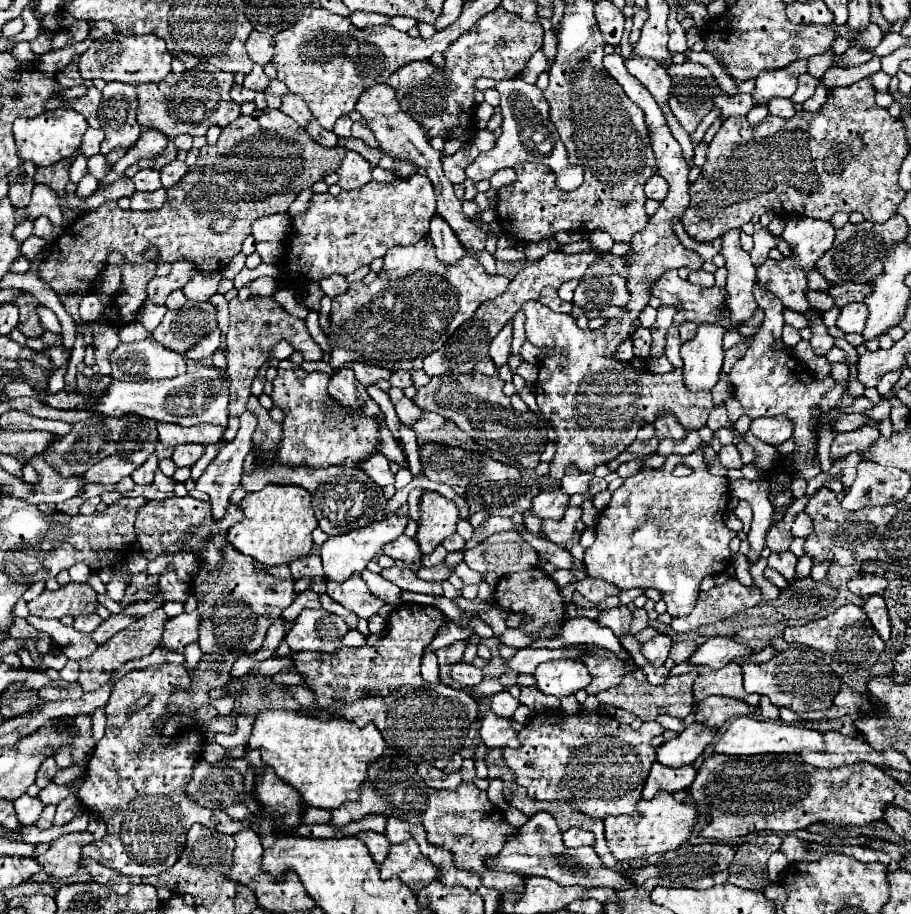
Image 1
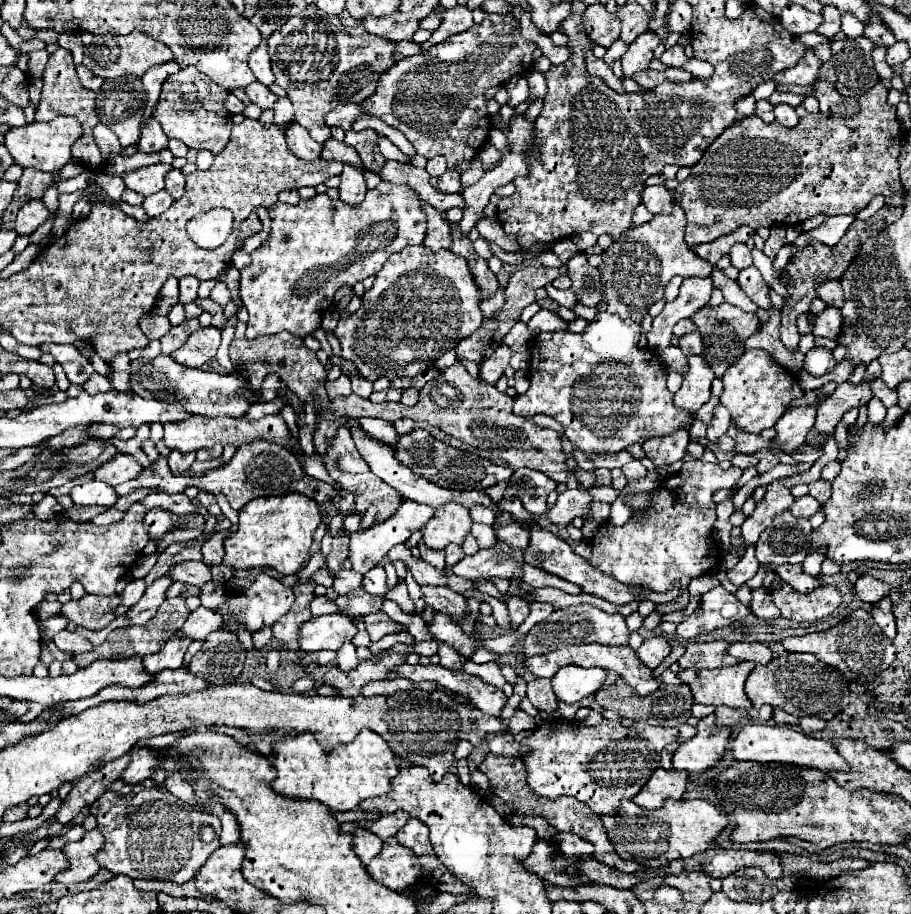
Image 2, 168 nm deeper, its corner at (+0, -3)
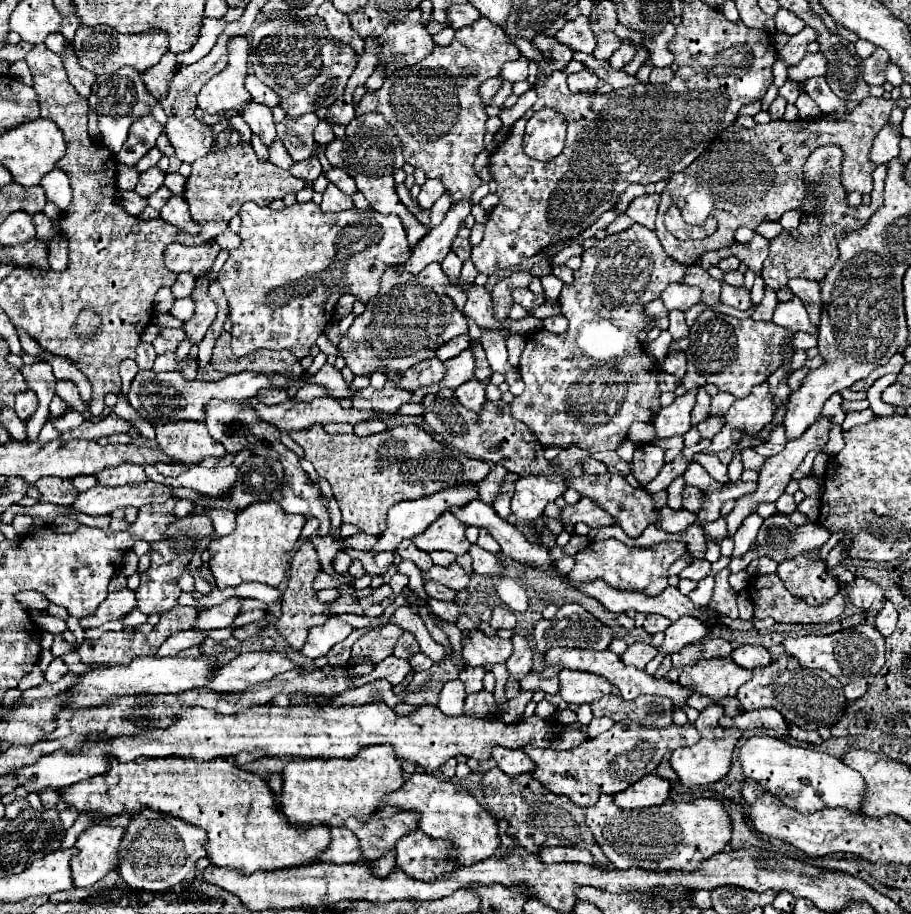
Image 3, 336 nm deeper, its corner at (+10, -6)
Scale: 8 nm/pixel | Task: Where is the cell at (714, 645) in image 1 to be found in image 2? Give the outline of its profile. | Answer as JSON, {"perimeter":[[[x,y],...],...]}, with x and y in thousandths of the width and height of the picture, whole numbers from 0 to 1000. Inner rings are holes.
{"perimeter":[[[810,702],[799,709],[799,716],[810,722],[823,722],[828,726],[843,726],[847,722],[847,711],[836,702]]]}

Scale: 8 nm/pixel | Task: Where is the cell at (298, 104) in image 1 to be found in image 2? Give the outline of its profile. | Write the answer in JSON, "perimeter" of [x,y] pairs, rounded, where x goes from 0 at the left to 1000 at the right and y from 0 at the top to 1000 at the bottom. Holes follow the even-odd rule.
{"perimeter":[[[321,133],[316,140],[314,140],[314,155],[316,155],[316,162],[323,171],[332,173],[332,175],[351,175],[353,171],[353,160],[349,155],[345,155],[338,144],[334,144],[334,140],[329,140],[329,136]]]}

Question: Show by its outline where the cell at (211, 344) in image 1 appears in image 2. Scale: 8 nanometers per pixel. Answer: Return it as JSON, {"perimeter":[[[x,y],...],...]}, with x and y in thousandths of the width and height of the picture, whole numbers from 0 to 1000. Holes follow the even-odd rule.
{"perimeter":[[[220,359],[217,363],[213,363],[206,374],[191,383],[187,387],[189,394],[210,403],[220,403],[228,394],[233,394],[237,389],[237,385],[243,374],[243,360]]]}

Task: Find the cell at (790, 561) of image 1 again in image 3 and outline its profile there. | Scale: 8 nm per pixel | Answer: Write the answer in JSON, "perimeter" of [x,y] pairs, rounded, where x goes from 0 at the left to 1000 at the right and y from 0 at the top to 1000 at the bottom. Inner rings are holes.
{"perimeter":[[[896,601],[876,607],[874,612],[863,612],[854,618],[852,627],[872,653],[878,653],[889,662],[902,662],[920,649],[920,636],[909,629]]]}

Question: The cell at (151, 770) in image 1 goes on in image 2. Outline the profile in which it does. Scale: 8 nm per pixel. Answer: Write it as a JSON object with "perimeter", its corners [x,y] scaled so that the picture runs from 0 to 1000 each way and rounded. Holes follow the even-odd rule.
{"perimeter":[[[160,862],[160,864],[156,864],[154,869],[149,869],[147,873],[132,873],[132,871],[127,869],[127,867],[114,867],[114,869],[112,869],[112,871],[110,871],[110,873],[108,873],[108,875],[105,875],[105,877],[103,877],[101,882],[99,882],[99,888],[101,888],[101,891],[103,891],[103,893],[108,895],[108,908],[110,908],[110,910],[114,912],[114,917],[116,917],[116,923],[114,923],[114,928],[112,928],[112,930],[110,930],[110,934],[108,934],[108,943],[110,943],[110,947],[112,947],[112,950],[119,950],[119,952],[121,952],[123,956],[138,956],[138,958],[145,958],[145,961],[154,961],[154,963],[187,963],[187,965],[193,965],[193,967],[200,967],[200,965],[206,965],[209,961],[213,961],[213,956],[217,954],[220,945],[224,945],[224,941],[226,941],[226,939],[228,939],[228,937],[231,937],[231,934],[233,934],[233,932],[235,932],[235,930],[239,928],[239,926],[241,926],[241,923],[239,923],[239,919],[237,919],[237,917],[239,917],[239,912],[241,912],[241,897],[239,897],[237,893],[233,893],[233,891],[226,891],[226,888],[220,888],[220,886],[211,884],[209,880],[204,880],[202,875],[198,875],[198,873],[193,873],[193,871],[184,871],[184,869],[180,869],[180,867],[171,864],[171,862],[167,862],[167,864],[162,864],[162,862]],[[222,904],[233,904],[233,906],[235,906],[235,910],[237,910],[237,917],[235,917],[233,921],[228,921],[228,923],[220,919],[220,906],[222,906]]]}

